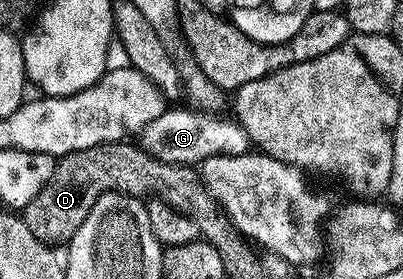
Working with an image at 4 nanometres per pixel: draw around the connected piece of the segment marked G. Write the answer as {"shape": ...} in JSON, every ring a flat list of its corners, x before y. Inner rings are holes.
{"shape":[[177,107,167,109,155,121,146,124,139,132,139,146,151,157,164,163,200,165,212,155,244,155,250,150,249,134,235,121,215,119,201,111,184,111]]}

